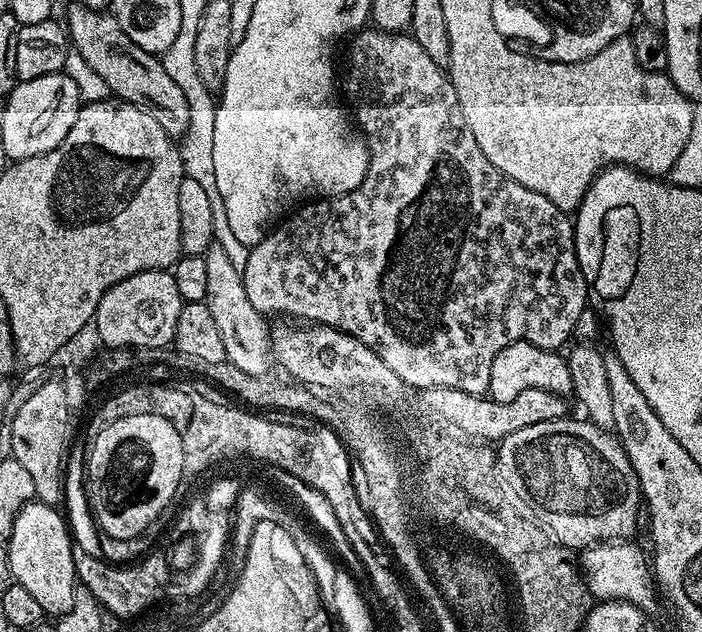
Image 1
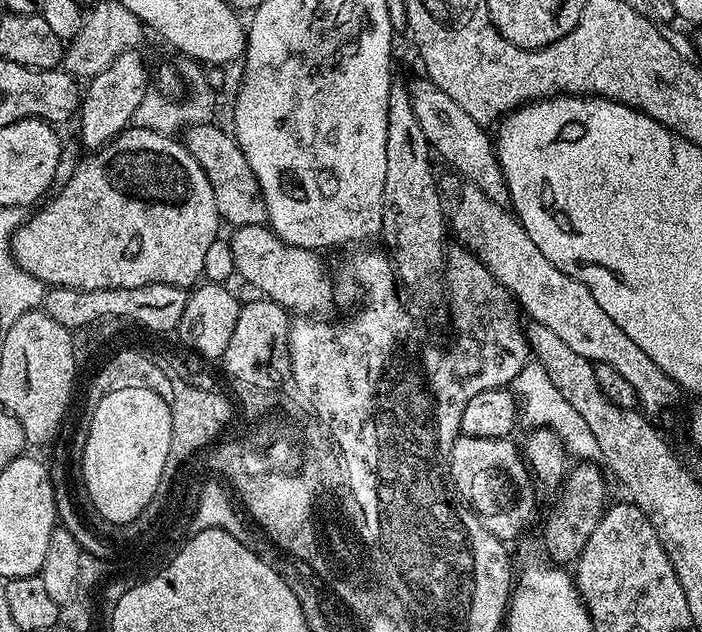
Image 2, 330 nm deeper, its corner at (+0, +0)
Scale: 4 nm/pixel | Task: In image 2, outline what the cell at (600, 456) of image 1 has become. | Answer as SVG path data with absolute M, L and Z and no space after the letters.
M462 434L454 442L448 459L448 475L455 495L476 513L490 534L505 542L522 535L536 516L534 480L521 449L512 442L508 438L474 438Z

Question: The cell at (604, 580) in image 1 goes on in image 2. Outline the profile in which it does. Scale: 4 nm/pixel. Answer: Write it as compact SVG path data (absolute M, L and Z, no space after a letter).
M534 358L529 359L528 364L522 366L522 370L518 370L518 374L512 379L510 388L518 401L519 419L523 423L525 420L529 429L549 428L560 439L560 446L565 453L569 457L576 456L572 458L577 461L596 462L600 460L598 442L595 440L590 426L586 426L582 414L578 414L578 410L574 410L574 406L570 406L570 402L566 402L566 398L562 398L561 391L550 380L546 366L542 366Z

